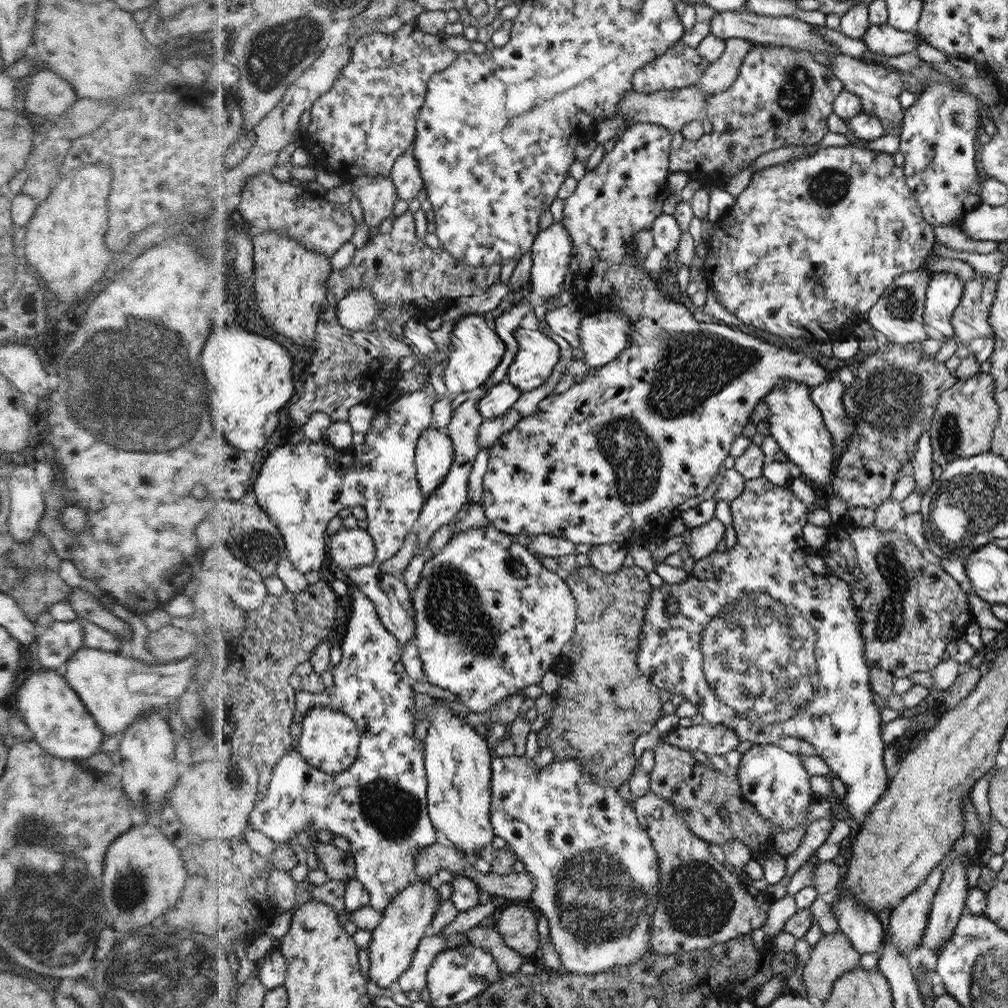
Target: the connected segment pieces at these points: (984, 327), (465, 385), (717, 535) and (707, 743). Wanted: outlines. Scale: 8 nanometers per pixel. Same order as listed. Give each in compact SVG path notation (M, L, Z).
M976 273L976 279L963 283L965 294L954 312L953 323L957 341L992 337L991 308L997 299L996 280L986 279Z
M480 314L460 317L451 333L451 341L454 350L447 355L449 365L445 368L444 380L450 394L456 396L462 392L469 393L486 384L498 364L501 364L502 355L506 352L504 342L492 328L488 328L486 319Z
M716 517L706 524L690 529L685 536L685 542L689 545L688 557L704 559L717 550L720 540L724 540L725 536L726 528Z
M706 722L689 727L677 726L670 734L661 735L661 740L690 753L699 750L706 756L724 756L737 750L740 744L740 737L734 729L724 725L708 725Z

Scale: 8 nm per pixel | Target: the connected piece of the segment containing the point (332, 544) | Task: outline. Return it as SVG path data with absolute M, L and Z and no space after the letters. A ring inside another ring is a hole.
M345 527L330 537L329 548L331 558L344 570L378 562L377 544L369 529Z

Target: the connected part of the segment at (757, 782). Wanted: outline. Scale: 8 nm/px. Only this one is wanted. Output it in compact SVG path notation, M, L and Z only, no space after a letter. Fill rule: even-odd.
M777 743L754 745L740 760L737 773L743 788L743 797L777 828L777 832L788 832L790 829L806 826L806 808L808 802L811 805L814 800L810 800L810 776L804 768L804 762L798 753L785 752Z

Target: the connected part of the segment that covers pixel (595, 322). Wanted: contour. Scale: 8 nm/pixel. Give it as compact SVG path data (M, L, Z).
M615 311L592 313L580 322L577 355L590 368L600 368L622 353L633 330L632 320Z

